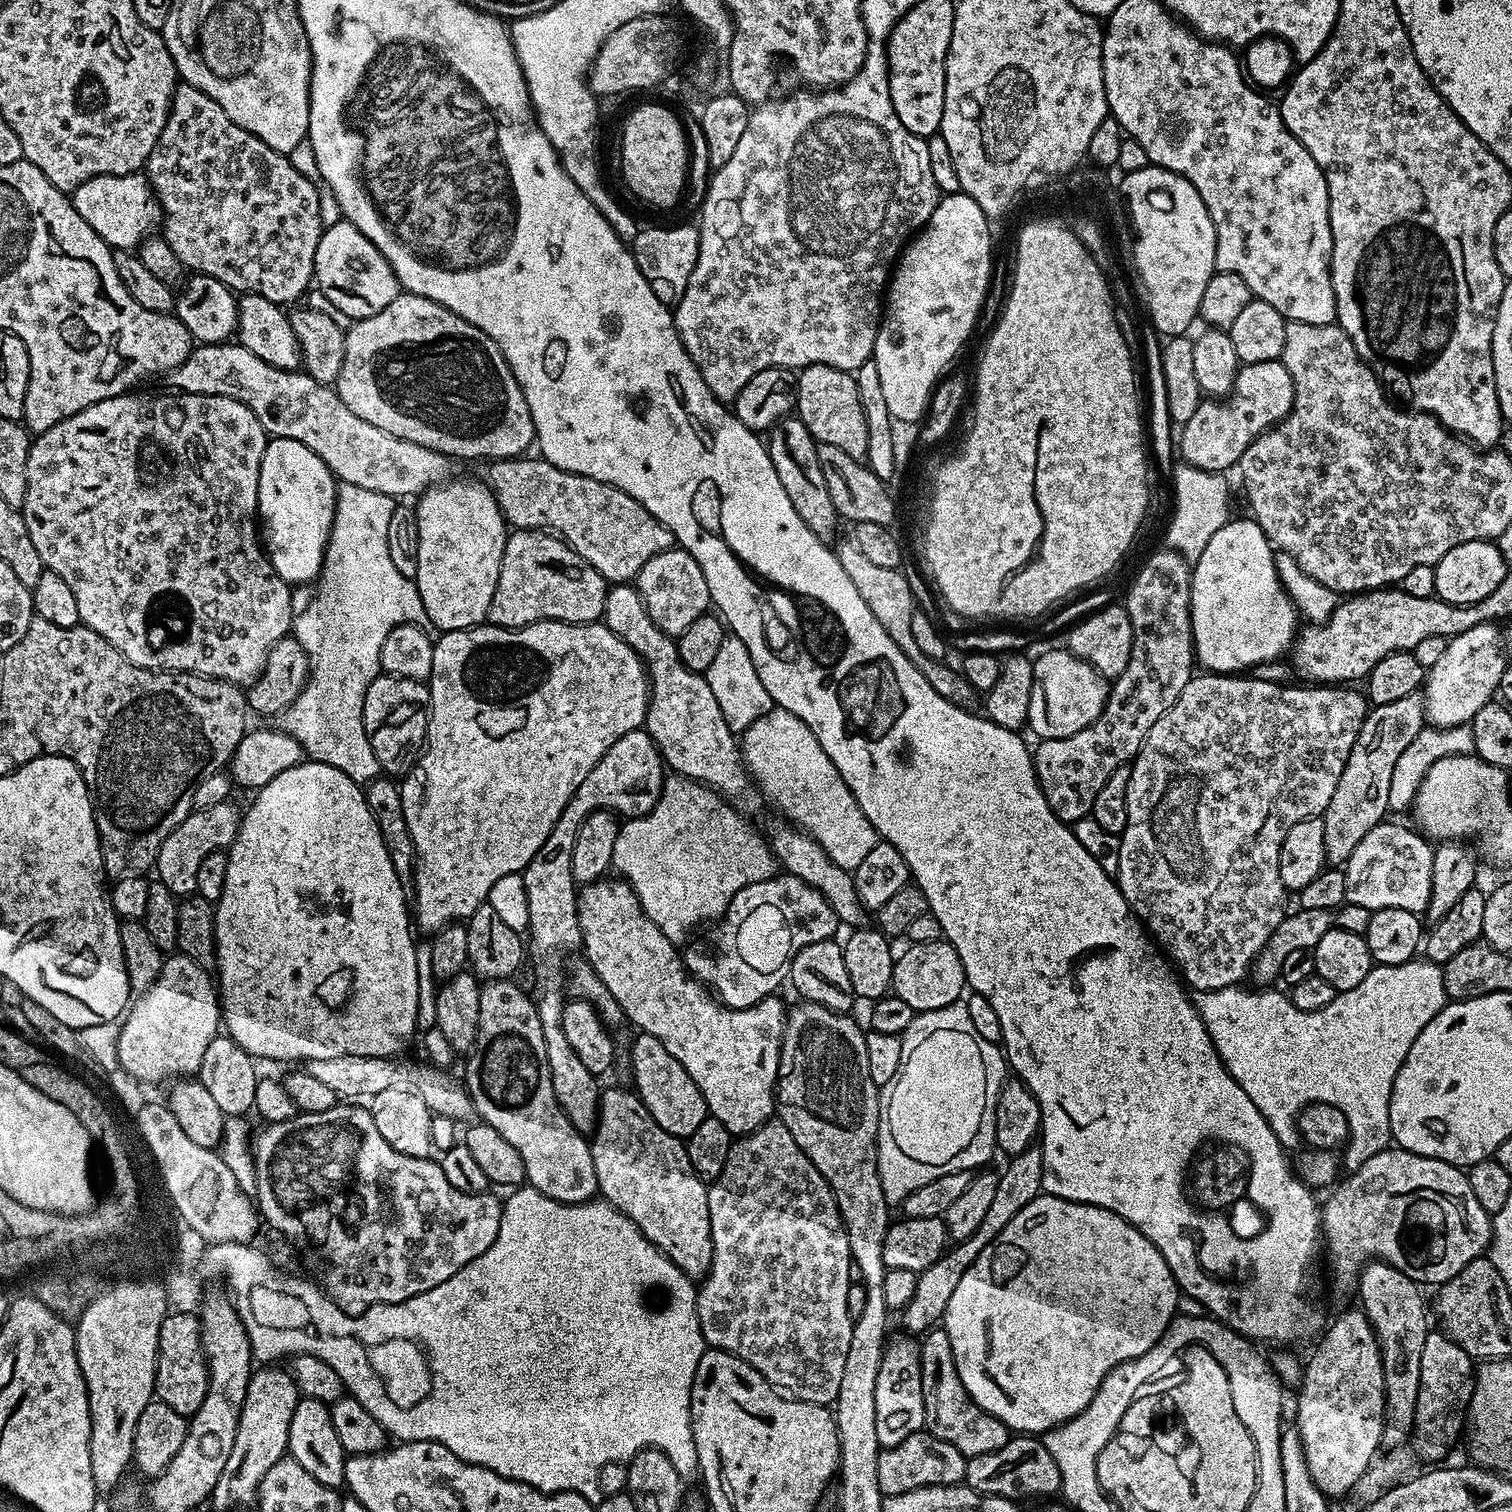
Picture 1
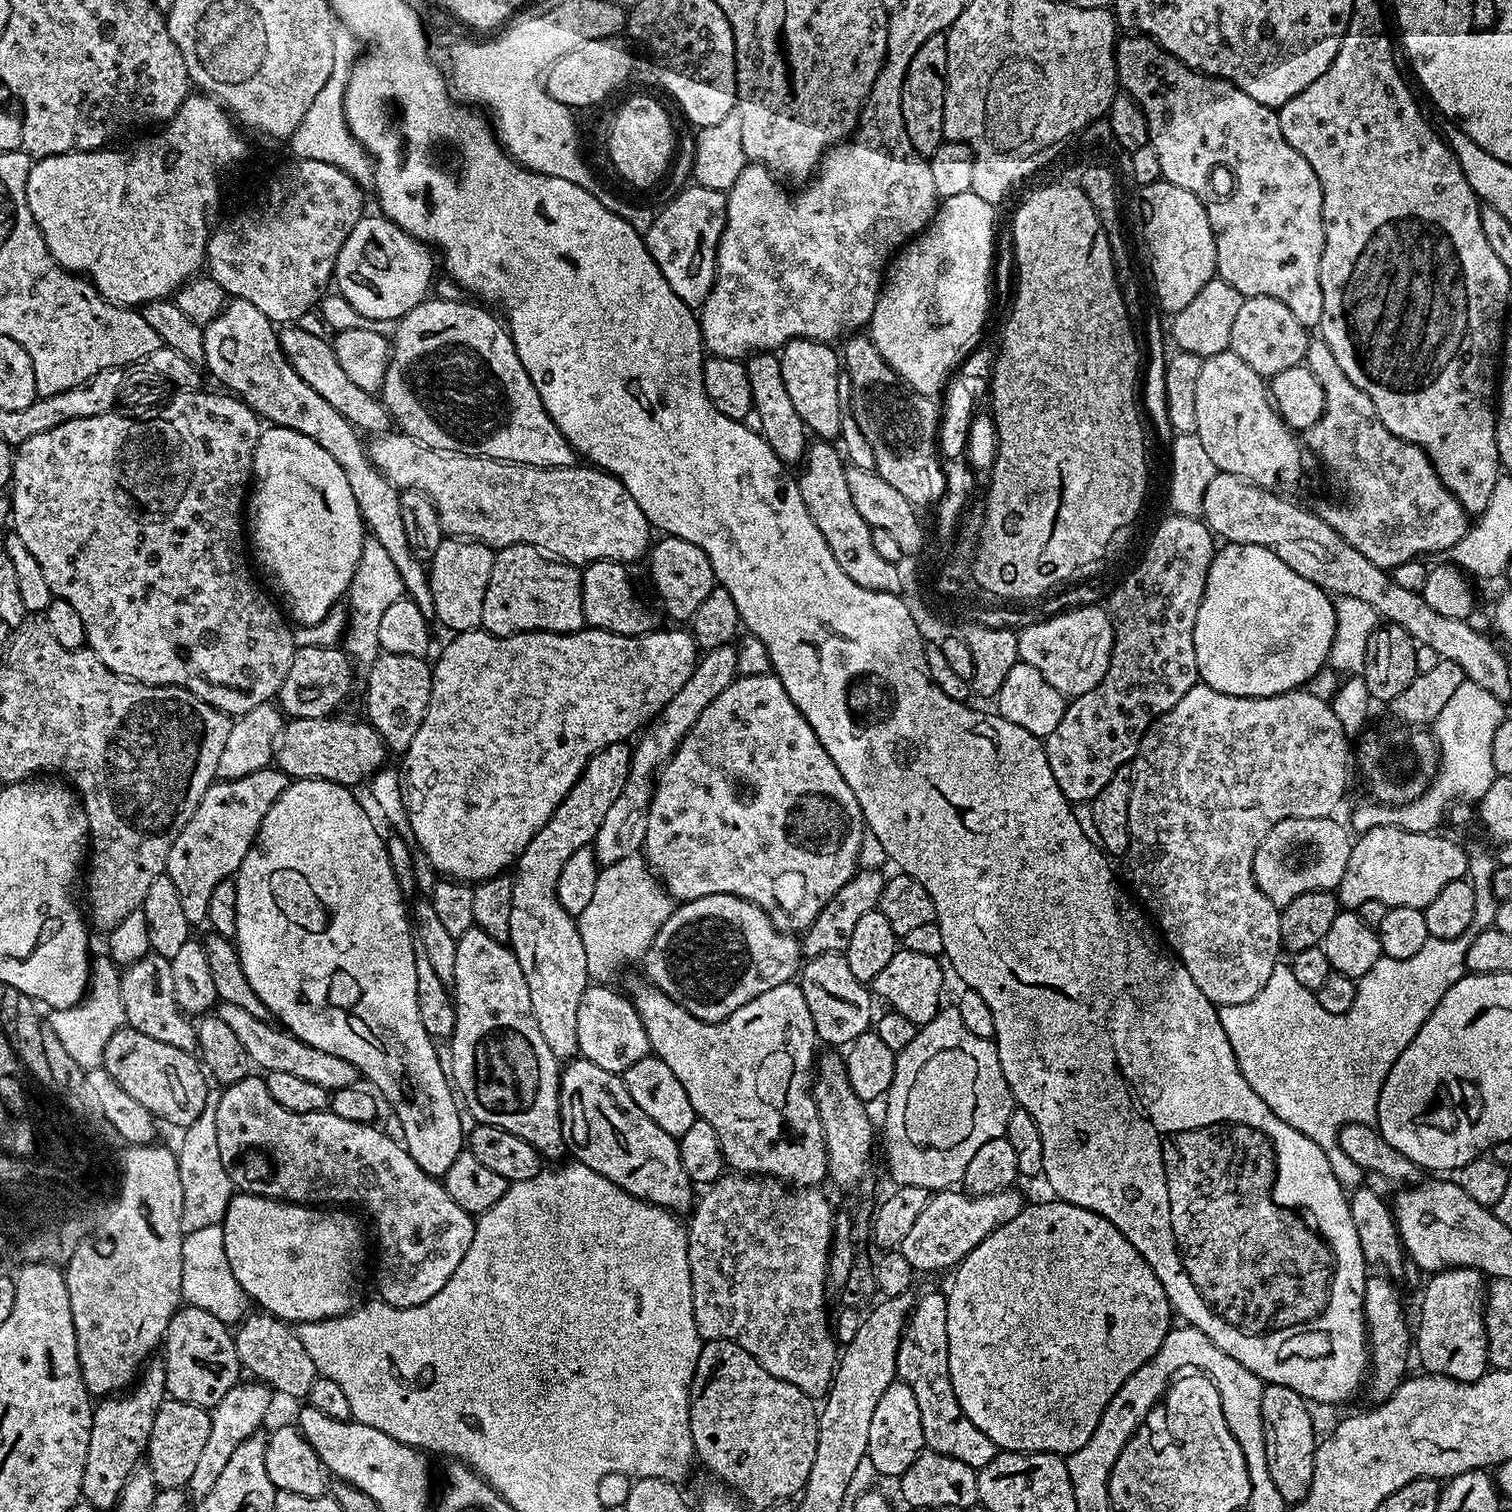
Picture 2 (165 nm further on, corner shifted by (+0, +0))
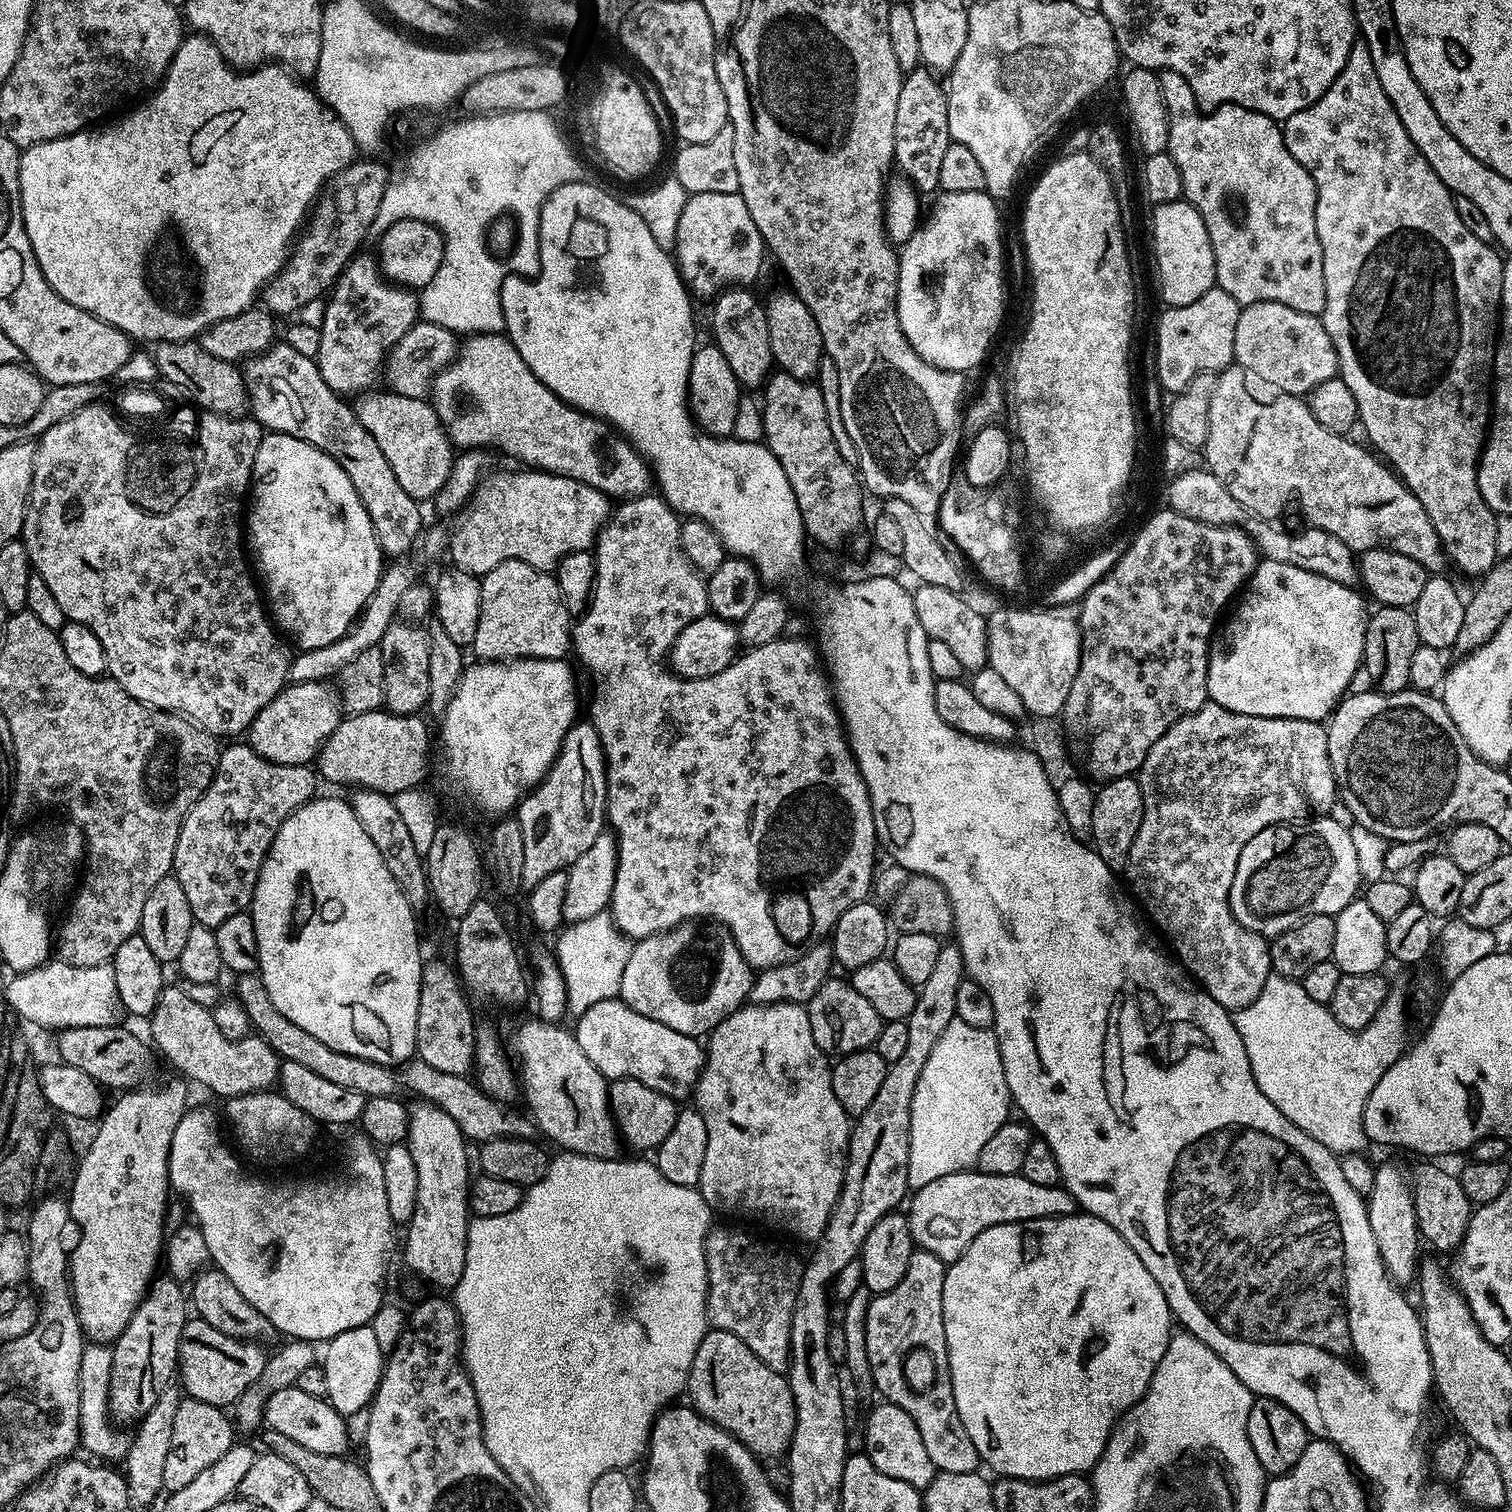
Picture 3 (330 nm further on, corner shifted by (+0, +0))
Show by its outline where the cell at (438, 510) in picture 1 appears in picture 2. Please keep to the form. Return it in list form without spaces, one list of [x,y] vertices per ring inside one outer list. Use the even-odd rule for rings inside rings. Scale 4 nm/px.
[[[445,538],[432,555],[428,568],[428,581],[430,582],[430,594],[434,598],[435,619],[441,620],[449,628],[449,633],[470,632],[481,627],[482,602],[486,598],[486,586],[490,582],[493,559],[493,549],[471,538]]]

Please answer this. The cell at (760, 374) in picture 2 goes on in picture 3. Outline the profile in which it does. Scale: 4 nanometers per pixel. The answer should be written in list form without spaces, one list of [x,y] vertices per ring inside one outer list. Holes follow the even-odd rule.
[[[744,286],[724,289],[715,297],[712,308],[712,336],[716,348],[722,350],[734,378],[745,389],[759,389],[767,381],[774,368],[770,350],[770,330],[766,322],[764,304],[756,301],[756,296]]]

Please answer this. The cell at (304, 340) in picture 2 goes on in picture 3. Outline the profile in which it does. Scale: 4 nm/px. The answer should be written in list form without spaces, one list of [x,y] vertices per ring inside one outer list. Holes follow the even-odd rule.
[[[391,390],[376,391],[362,392],[355,397],[358,422],[374,434],[374,442],[378,442],[378,450],[386,454],[386,462],[390,462],[390,470],[394,470],[394,478],[398,478],[402,490],[417,502],[431,501],[450,474],[454,445],[427,399],[400,396]]]

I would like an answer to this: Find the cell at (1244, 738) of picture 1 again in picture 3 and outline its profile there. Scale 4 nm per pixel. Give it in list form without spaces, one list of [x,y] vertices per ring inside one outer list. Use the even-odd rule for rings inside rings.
[[[1206,702],[1197,712],[1192,712],[1189,716],[1183,716],[1178,722],[1174,722],[1170,726],[1170,730],[1166,730],[1166,734],[1162,734],[1162,738],[1158,738],[1158,742],[1154,742],[1154,746],[1150,746],[1150,754],[1146,754],[1146,758],[1142,762],[1138,779],[1142,790],[1144,813],[1142,822],[1138,826],[1138,834],[1134,838],[1134,846],[1130,846],[1128,855],[1126,877],[1128,876],[1129,882],[1132,883],[1131,895],[1135,897],[1143,911],[1144,908],[1148,911],[1147,919],[1153,925],[1156,923],[1172,939],[1173,949],[1171,948],[1171,951],[1174,953],[1175,959],[1184,965],[1188,975],[1210,994],[1210,998],[1214,998],[1214,1002],[1218,1002],[1223,1008],[1229,1010],[1245,1008],[1247,1004],[1254,1002],[1254,998],[1258,998],[1266,978],[1272,972],[1272,959],[1268,953],[1269,941],[1256,932],[1243,928],[1230,910],[1228,895],[1230,886],[1234,882],[1234,870],[1238,866],[1238,858],[1242,854],[1246,842],[1250,842],[1250,838],[1254,838],[1254,834],[1258,834],[1263,828],[1268,828],[1272,824],[1299,822],[1313,814],[1327,813],[1328,807],[1332,803],[1334,805],[1337,803],[1336,779],[1334,770],[1330,766],[1330,754],[1328,753],[1327,727],[1318,720],[1262,718],[1250,714],[1238,714],[1234,710],[1226,710],[1222,706]]]

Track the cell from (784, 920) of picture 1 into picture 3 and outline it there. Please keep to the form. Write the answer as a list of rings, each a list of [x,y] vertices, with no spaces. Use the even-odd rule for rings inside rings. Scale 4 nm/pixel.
[[[685,920],[670,930],[633,943],[630,962],[626,962],[626,970],[622,970],[619,999],[626,1006],[638,1010],[638,1014],[654,1018],[654,1022],[662,1022],[662,1026],[670,1026],[670,1030],[678,1030],[678,1034],[704,1038],[748,1000],[753,979],[752,965],[738,950],[734,938],[724,925]]]

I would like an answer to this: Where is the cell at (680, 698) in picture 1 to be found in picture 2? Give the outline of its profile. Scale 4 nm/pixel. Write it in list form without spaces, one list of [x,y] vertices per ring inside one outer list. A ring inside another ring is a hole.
[[[595,560],[583,565],[582,578],[582,614],[587,627],[601,628],[607,632],[617,632],[623,636],[640,636],[657,627],[656,616],[648,609],[648,604],[636,593],[632,585],[629,569],[617,560]]]

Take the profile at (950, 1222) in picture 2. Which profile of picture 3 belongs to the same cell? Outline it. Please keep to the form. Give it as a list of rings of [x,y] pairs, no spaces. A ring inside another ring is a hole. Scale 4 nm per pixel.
[[[969,1170],[946,1174],[946,1178],[934,1178],[934,1182],[915,1189],[906,1215],[915,1247],[951,1262],[958,1259],[965,1248],[972,1247],[974,1238],[978,1238],[980,1232],[988,1232],[990,1226],[1047,1216],[1070,1216],[1077,1208],[1075,1198],[1063,1186],[1038,1186],[1019,1174],[1011,1176]]]

